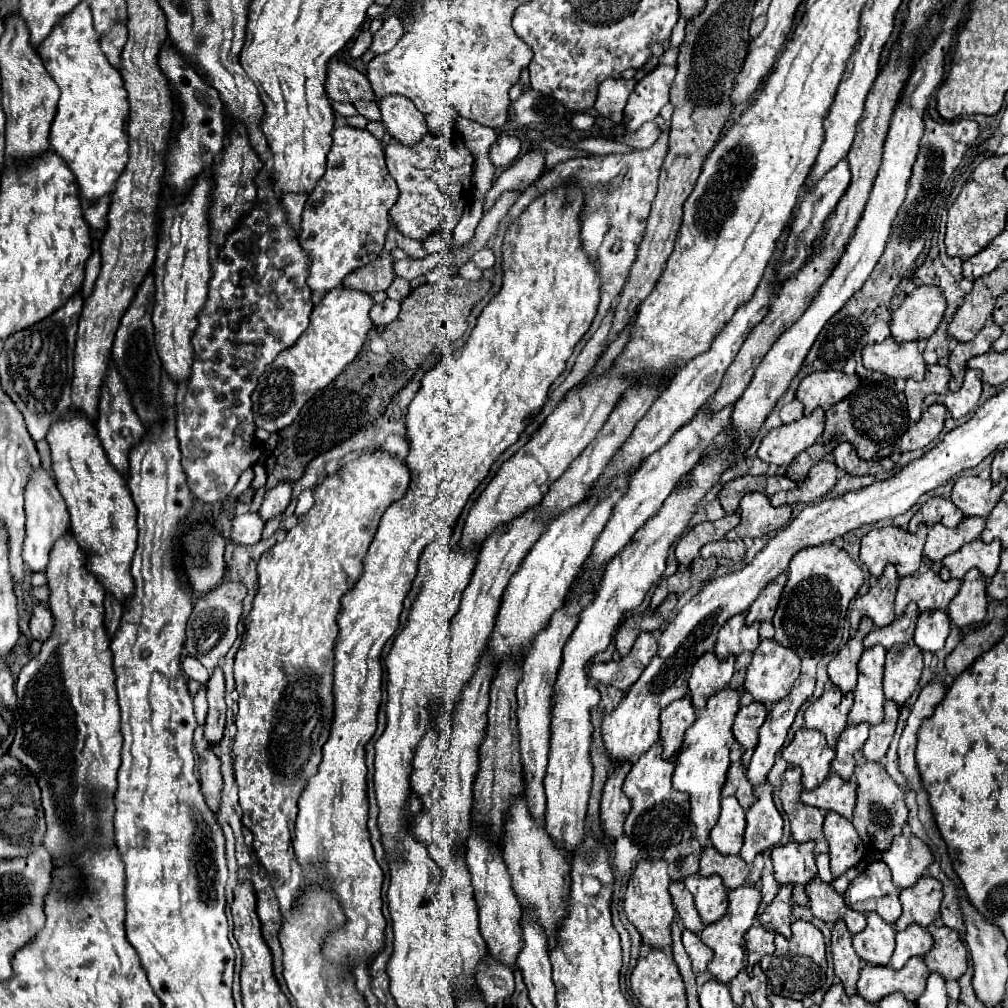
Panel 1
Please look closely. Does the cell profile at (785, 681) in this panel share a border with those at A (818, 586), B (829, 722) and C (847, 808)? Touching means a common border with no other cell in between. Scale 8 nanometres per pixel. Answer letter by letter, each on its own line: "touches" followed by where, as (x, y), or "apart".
A: touches (787, 647)
B: apart
C: apart

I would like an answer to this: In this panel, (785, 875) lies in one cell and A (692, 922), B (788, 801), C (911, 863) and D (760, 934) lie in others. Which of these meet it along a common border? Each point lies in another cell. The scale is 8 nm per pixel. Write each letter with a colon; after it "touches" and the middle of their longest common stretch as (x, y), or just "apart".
A: apart
B: touches (808, 841)
C: apart
D: apart

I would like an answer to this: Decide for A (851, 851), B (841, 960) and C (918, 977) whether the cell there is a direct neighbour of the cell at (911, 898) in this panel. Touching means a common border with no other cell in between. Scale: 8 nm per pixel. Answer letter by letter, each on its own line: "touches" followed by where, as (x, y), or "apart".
A: apart
B: apart
C: apart

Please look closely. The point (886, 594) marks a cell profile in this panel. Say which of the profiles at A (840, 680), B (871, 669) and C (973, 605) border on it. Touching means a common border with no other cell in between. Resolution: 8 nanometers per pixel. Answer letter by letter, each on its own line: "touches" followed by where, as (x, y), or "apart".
A: touches (867, 617)
B: apart
C: apart

